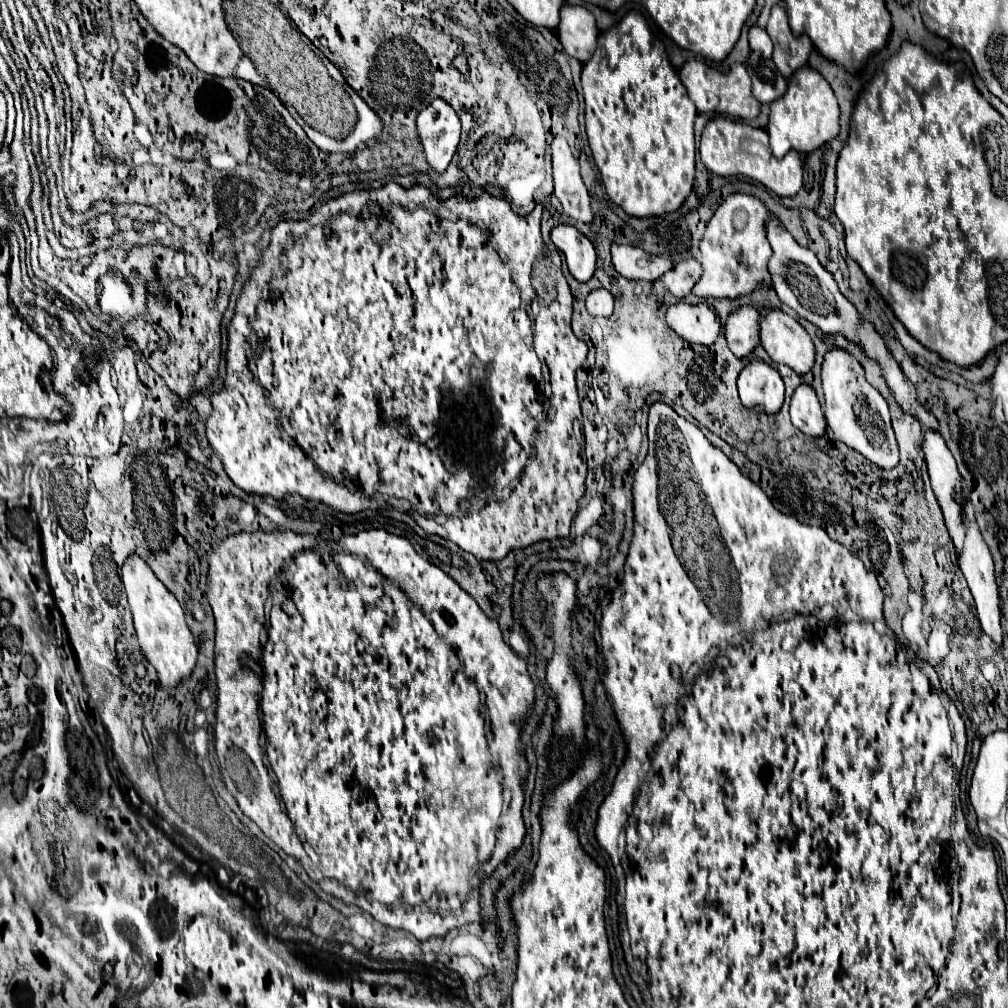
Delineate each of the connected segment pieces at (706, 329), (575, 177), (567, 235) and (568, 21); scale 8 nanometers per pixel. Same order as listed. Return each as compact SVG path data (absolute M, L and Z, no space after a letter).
M677 302L667 310L667 324L673 328L683 340L693 344L711 346L721 330L721 322L711 308L711 304L687 304Z
M555 136L551 144L553 156L553 180L555 180L555 196L563 204L563 210L573 220L589 224L593 220L589 192L581 180L579 164L563 136Z
M555 226L551 230L553 244L563 252L569 272L577 282L589 282L597 270L595 246L573 226Z
M561 6L561 22L557 26L557 38L567 56L587 62L597 48L599 30L593 14L583 6Z

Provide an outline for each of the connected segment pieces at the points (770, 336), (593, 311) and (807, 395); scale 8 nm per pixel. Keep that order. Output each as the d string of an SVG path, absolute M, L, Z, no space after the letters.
M765 306L759 316L759 338L773 362L787 364L799 374L807 374L815 362L815 346L803 326L781 312Z
M599 288L599 290L593 290L593 292L587 296L585 304L587 304L587 312L589 312L591 316L605 316L605 318L607 318L607 316L613 314L615 298L613 298L613 294L611 294L609 290Z
M799 384L791 396L791 422L807 436L823 436L827 422L819 398L809 384Z

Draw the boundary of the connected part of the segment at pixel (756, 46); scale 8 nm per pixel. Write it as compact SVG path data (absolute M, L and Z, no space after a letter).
M753 24L749 28L749 46L753 52L765 56L765 58L771 58L771 52L773 52L773 42L769 38L769 34L765 32L765 28Z

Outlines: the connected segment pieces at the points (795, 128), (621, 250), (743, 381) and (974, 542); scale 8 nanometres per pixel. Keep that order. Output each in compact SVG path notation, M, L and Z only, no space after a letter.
M803 66L801 70L797 70L797 74L793 74L793 78L789 78L787 92L771 102L767 134L775 158L783 158L789 150L797 150L801 154L813 152L839 134L837 98L825 78L817 74L817 70L813 70L811 66Z
M611 244L611 256L615 270L629 278L629 280L645 280L655 282L661 278L667 270L673 268L673 262L663 256L651 256L635 246L623 246L623 244Z
M751 360L737 378L739 398L745 408L775 414L783 406L785 384L781 374L763 360Z
M971 520L971 528L967 532L967 540L965 540L965 548L961 554L957 554L957 564L961 568L961 572L967 578L969 590L975 598L975 608L977 608L977 618L981 622L983 632L993 640L993 644L1001 650L1003 648L1003 640L1005 640L1005 632L1001 628L1001 598L999 598L999 586L995 580L995 566L993 566L993 558L991 552L987 548L987 544L981 538L981 532L977 526L973 526Z

